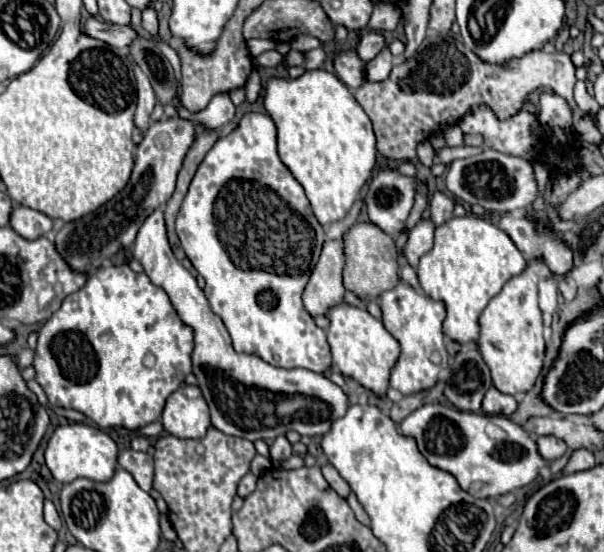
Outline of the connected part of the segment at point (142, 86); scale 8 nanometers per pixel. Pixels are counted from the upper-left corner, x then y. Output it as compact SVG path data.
M139 67L135 69L135 77L137 77L137 95L139 95L137 111L135 111L135 125L139 131L145 131L149 127L149 117L151 117L151 111L153 111L157 99L155 99L151 83L147 81L145 73Z

